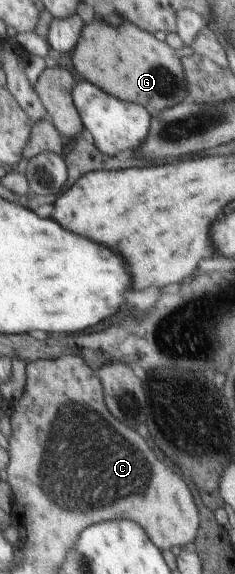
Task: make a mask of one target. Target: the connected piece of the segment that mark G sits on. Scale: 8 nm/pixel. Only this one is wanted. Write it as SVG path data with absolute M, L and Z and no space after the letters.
M119 17L111 24L107 24L102 18L93 20L91 24L85 24L80 31L79 43L73 50L72 62L75 72L85 81L121 101L143 105L151 115L160 114L165 108L170 108L174 104L192 100L185 87L183 65L173 50L165 42L157 40L155 36L147 34Z

